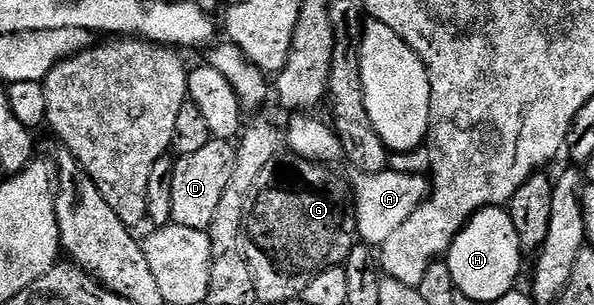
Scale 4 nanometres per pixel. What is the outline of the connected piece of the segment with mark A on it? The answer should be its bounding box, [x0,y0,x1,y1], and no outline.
[352,170,432,246]

